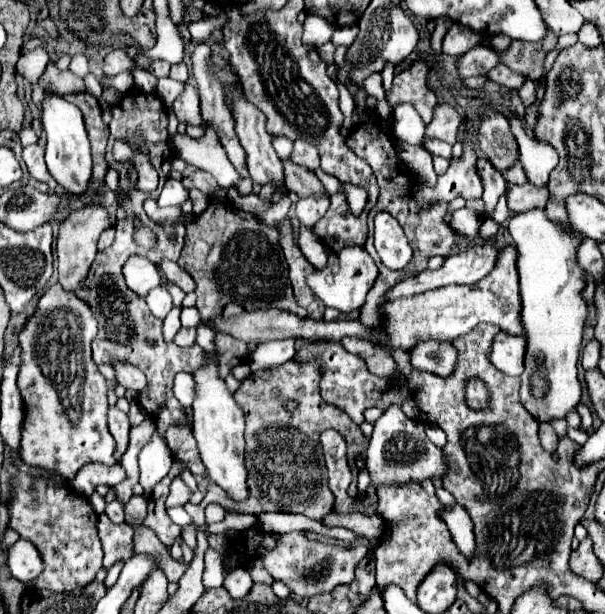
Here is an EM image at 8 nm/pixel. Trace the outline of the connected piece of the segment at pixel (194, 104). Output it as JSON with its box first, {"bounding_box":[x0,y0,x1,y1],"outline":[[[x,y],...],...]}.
{"bounding_box":[172,82,202,124],"outline":[[[186,82],[184,92],[174,100],[172,108],[178,120],[186,120],[188,124],[202,124],[200,106],[198,106],[198,90],[190,82]]]}

